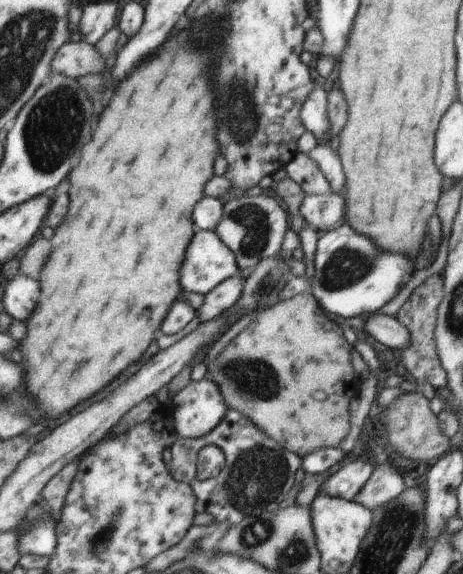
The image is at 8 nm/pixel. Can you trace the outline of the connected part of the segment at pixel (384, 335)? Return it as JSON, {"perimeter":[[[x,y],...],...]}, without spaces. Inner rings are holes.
{"perimeter":[[[373,313],[365,317],[363,327],[375,341],[391,350],[403,350],[410,345],[405,327],[402,327],[394,317]]]}

